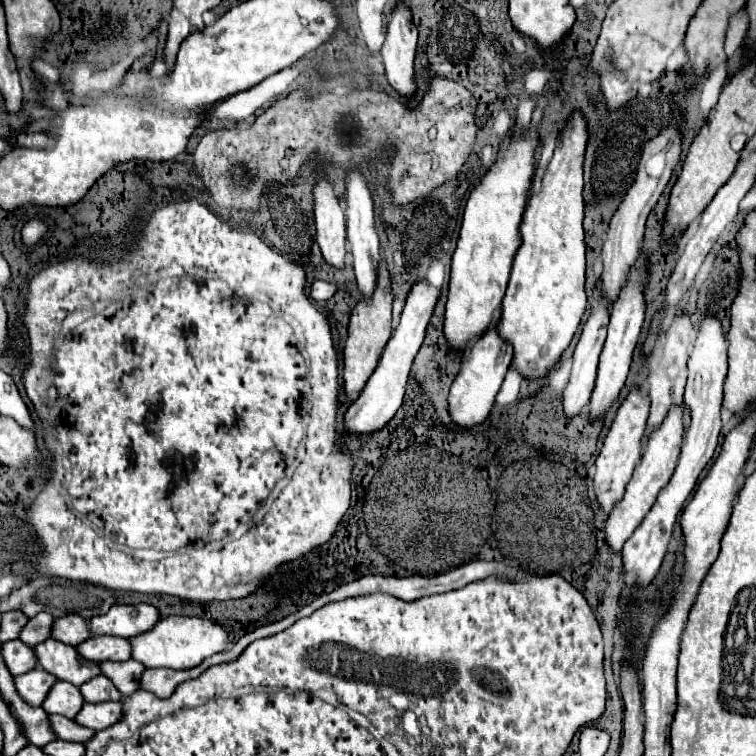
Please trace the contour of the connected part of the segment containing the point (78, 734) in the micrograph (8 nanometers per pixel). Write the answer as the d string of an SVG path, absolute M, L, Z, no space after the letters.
M49 715L49 719L51 719L53 731L57 733L59 739L85 743L85 741L89 741L89 739L95 735L93 729L87 729L87 727L75 723L73 719L67 719L67 717L63 717L63 715Z

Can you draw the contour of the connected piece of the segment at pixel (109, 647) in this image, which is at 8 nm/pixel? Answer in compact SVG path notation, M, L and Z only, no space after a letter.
M93 635L83 645L77 645L77 651L89 661L127 661L131 659L131 643L123 637L111 635Z

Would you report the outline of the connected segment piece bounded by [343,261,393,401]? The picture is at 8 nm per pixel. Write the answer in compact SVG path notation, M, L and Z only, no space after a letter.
M379 263L379 271L377 271L377 285L371 297L361 299L353 313L351 313L351 323L349 323L349 337L345 343L345 357L343 357L343 379L345 379L345 391L349 395L349 399L353 401L355 397L359 397L359 393L363 391L363 385L369 381L371 373L375 371L375 365L379 361L379 355L385 349L385 343L391 337L391 301L393 301L393 293L391 293L391 277L389 271L385 267L385 263Z

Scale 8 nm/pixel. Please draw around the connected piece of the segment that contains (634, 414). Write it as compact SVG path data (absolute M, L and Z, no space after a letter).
M639 385L631 387L629 395L621 403L621 407L619 407L619 411L617 411L617 415L609 427L609 433L603 441L603 449L595 461L595 465L597 465L595 495L597 495L601 509L607 509L607 513L611 513L615 501L619 501L619 497L623 497L623 489L625 489L627 481L631 479L635 465L641 459L643 435L647 429L647 417L649 417L649 397L641 393Z

